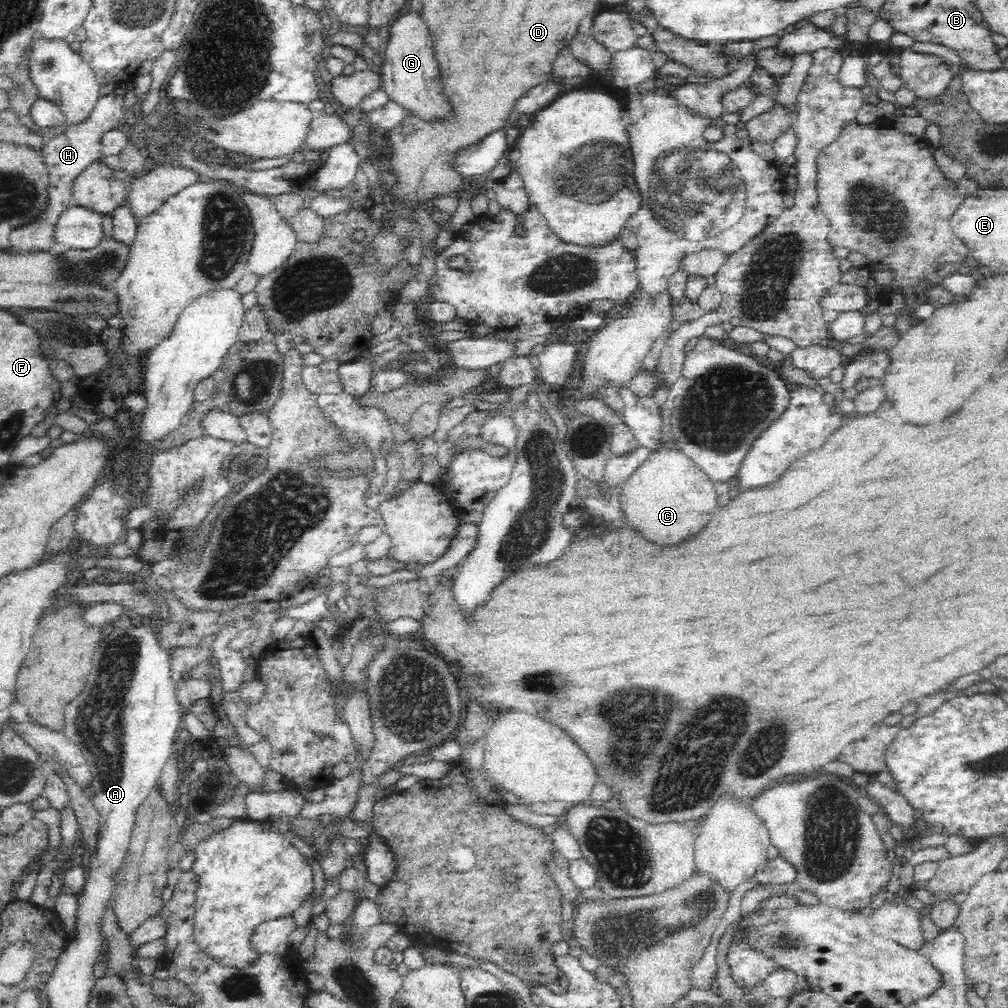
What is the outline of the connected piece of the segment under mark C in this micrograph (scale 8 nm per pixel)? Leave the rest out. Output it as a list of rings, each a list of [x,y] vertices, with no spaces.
[[[661,445],[622,484],[619,498],[626,520],[632,522],[644,538],[658,546],[670,546],[694,536],[716,512],[716,492],[710,478],[679,450]]]

